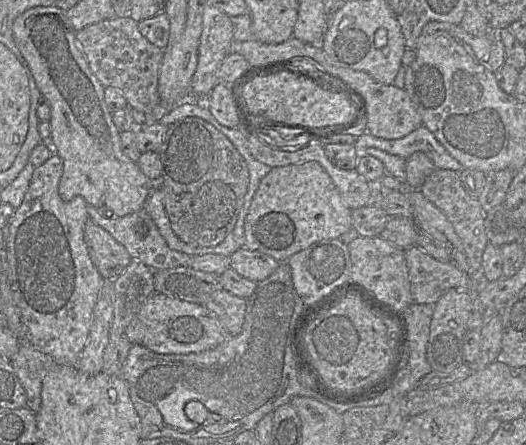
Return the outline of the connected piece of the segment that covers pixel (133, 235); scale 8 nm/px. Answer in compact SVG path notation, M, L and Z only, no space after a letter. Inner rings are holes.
M87 203L87 212L89 219L109 232L117 242L126 248L132 260L141 261L153 271L180 266L190 267L193 256L170 249L144 208L123 217L105 218L99 214L99 209Z

